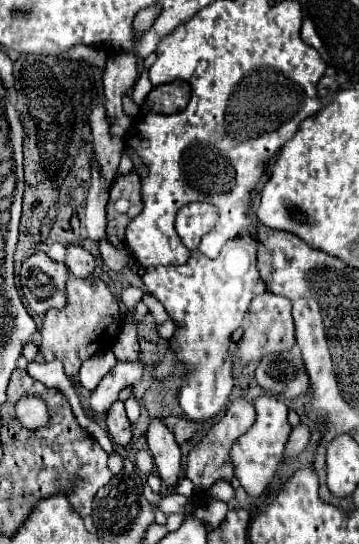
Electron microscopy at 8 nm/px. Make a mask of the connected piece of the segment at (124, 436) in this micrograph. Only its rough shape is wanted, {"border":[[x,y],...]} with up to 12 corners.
{"border":[[123,401],[107,413],[107,429],[117,445],[131,441]]}

